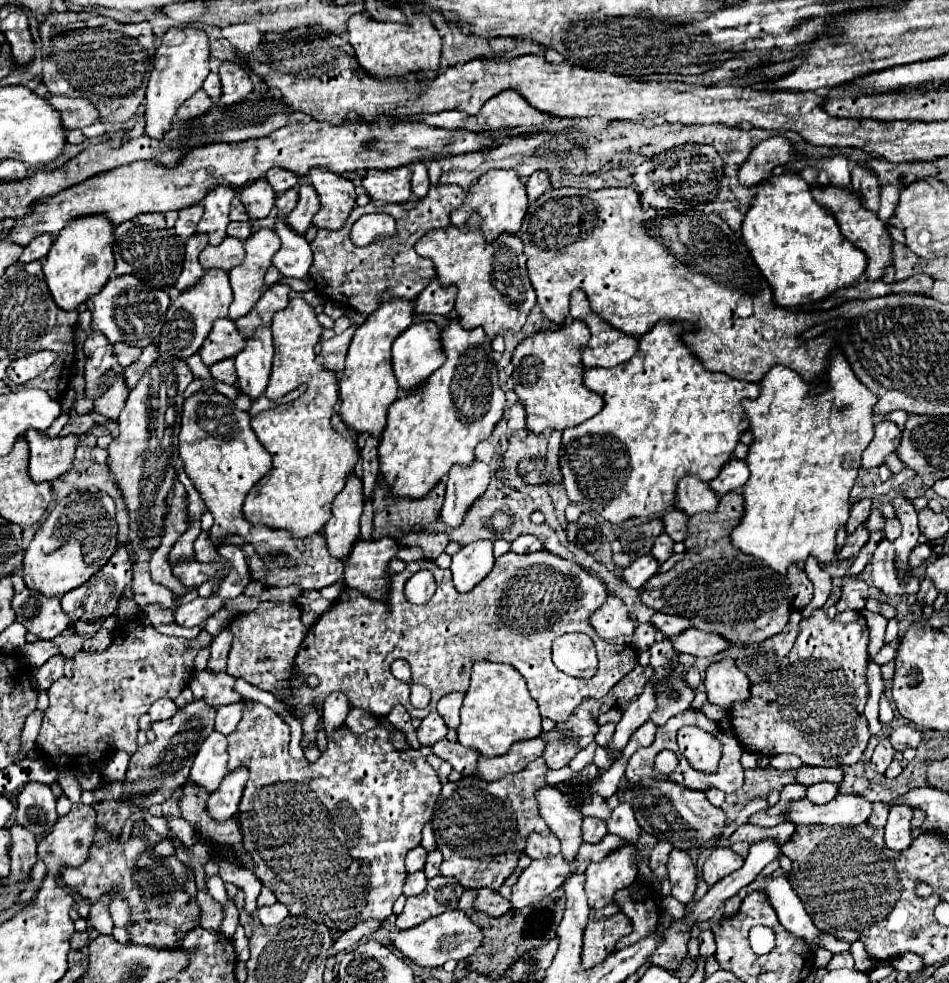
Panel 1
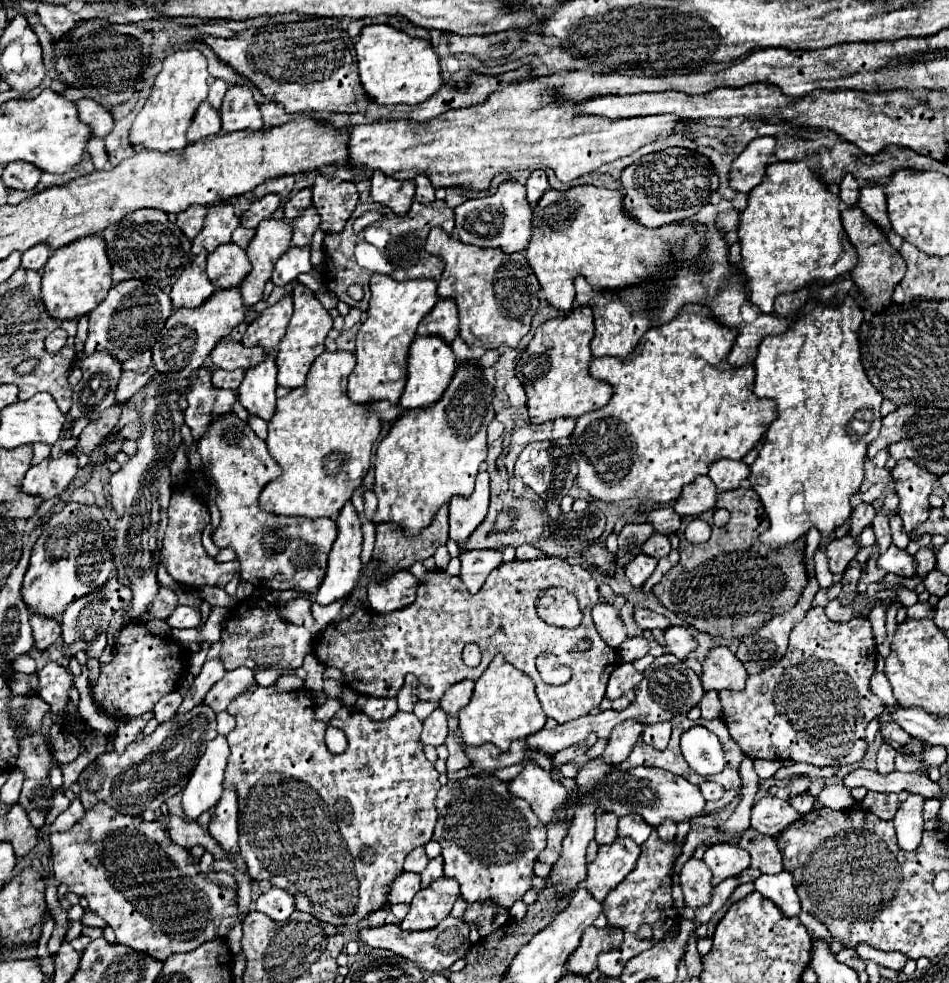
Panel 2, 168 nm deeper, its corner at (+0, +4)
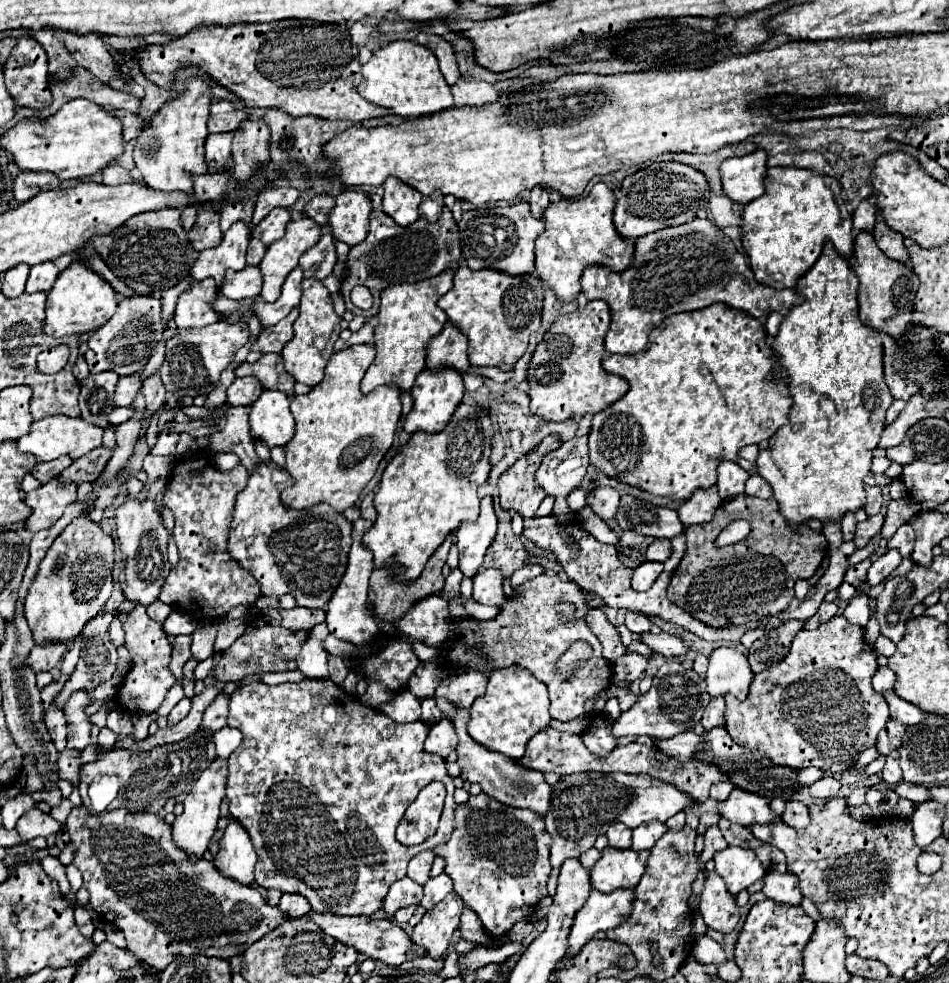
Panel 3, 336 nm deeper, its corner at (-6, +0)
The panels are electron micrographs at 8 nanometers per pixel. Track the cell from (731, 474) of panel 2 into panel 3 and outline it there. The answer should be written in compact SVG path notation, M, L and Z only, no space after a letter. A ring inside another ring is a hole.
M721 461L719 467L717 467L717 475L719 475L717 487L719 487L721 499L727 499L727 497L743 493L745 481L749 479L749 473L745 469L741 469L733 461Z

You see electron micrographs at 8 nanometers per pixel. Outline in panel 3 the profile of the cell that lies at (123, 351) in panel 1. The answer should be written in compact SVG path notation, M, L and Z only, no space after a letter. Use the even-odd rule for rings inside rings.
M159 373L149 375L143 381L143 395L145 395L149 411L155 411L161 403L165 403L165 387L163 387L163 383L159 379Z

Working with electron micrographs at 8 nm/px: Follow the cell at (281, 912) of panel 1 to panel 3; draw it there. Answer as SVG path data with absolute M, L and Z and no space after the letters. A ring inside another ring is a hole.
M283 893L281 901L279 901L279 907L281 907L281 911L285 911L289 915L289 919L303 917L311 911L307 899L303 895L297 895L297 893Z

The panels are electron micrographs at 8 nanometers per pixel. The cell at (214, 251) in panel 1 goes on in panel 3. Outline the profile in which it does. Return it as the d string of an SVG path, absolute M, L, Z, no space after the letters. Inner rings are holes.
M247 265L241 271L227 271L223 285L221 285L221 295L229 299L245 299L245 297L257 297L261 291L261 269Z

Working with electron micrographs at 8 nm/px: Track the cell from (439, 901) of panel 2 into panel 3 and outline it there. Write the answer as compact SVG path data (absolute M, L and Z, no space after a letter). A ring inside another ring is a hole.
M451 891L441 903L423 915L423 919L413 927L411 939L417 945L425 947L429 951L429 957L439 959L447 951L447 943L459 925L461 911L461 897Z

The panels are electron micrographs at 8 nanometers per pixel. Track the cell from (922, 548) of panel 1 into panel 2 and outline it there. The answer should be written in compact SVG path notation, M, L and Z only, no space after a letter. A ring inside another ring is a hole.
M891 545L885 553L877 555L877 567L883 567L899 577L911 577L915 573L915 559L907 555L907 551Z

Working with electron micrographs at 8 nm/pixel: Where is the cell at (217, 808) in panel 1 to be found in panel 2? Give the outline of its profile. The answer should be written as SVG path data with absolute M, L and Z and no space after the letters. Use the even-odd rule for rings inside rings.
M225 789L221 801L215 807L215 815L209 823L211 837L219 843L219 847L235 859L239 853L239 831L237 831L237 795L233 789Z

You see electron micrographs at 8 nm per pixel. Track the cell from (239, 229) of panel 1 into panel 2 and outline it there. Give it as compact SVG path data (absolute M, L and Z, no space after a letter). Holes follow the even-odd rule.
M239 225L239 227L233 231L233 243L239 245L241 249L247 249L249 243L251 243L251 239L253 239L253 235L255 235L255 229L245 229L245 227Z

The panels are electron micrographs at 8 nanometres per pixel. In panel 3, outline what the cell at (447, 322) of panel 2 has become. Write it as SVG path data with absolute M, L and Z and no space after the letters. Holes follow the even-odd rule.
M451 321L445 323L439 335L429 339L427 343L427 367L453 367L461 373L469 369L467 359L467 337L461 333L459 327L455 327Z

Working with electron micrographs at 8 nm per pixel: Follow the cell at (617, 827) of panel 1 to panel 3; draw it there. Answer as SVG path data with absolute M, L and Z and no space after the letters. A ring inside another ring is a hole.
M651 821L651 823L641 823L639 827L633 829L633 851L643 851L643 849L651 849L655 845L655 841L667 833L665 823L659 821Z

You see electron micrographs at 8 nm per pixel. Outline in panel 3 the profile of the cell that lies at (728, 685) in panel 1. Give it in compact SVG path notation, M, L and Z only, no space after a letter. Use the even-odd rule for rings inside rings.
M717 647L709 655L709 669L705 673L707 693L711 697L723 697L727 693L743 701L749 693L753 671L747 657L731 647Z

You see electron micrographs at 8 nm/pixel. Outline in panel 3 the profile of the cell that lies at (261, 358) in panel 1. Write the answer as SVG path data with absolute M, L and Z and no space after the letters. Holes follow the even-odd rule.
M263 389L257 401L251 405L251 435L255 439L263 439L269 447L285 445L293 437L295 427L289 403L291 397L283 391Z

